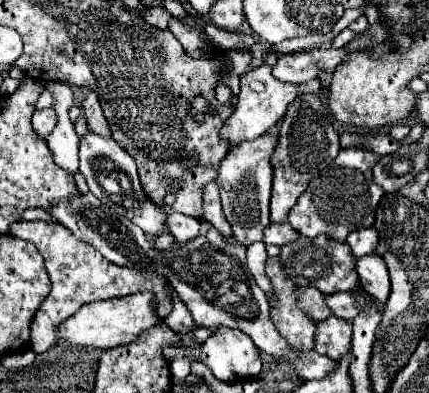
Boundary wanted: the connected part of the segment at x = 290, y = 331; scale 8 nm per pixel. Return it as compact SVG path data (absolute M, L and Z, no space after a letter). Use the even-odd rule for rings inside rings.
M267 258L267 276L275 286L275 306L271 306L271 316L275 320L277 330L295 346L297 350L313 348L315 322L307 318L301 310L295 310L295 302L291 302L291 286L295 286L287 276L283 276L283 268L279 266L279 258Z

